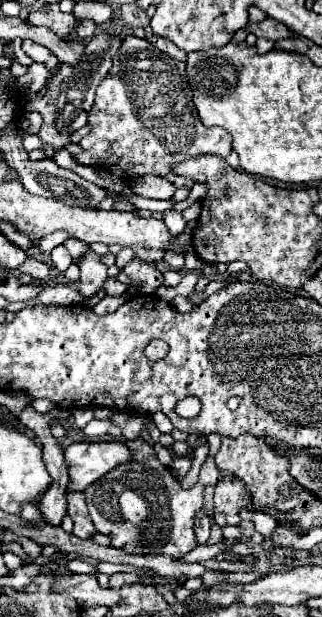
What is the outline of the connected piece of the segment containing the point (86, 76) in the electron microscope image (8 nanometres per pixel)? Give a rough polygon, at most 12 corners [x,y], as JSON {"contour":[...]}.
{"contour":[[95,33],[77,67],[61,65],[43,97],[37,137],[53,151],[87,125],[121,39]]}

